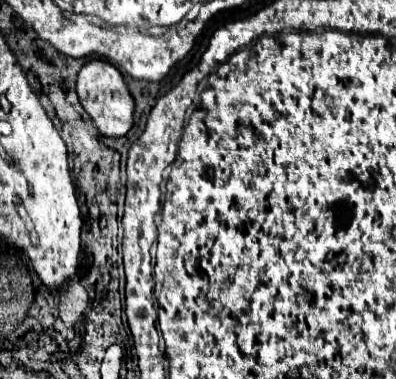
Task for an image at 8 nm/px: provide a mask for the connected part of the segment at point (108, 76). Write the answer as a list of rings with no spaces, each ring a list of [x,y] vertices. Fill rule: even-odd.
[[[90,61],[78,73],[78,99],[84,111],[92,117],[98,131],[106,137],[124,137],[134,125],[134,99],[128,91],[128,85],[122,73],[112,67],[108,61]]]

